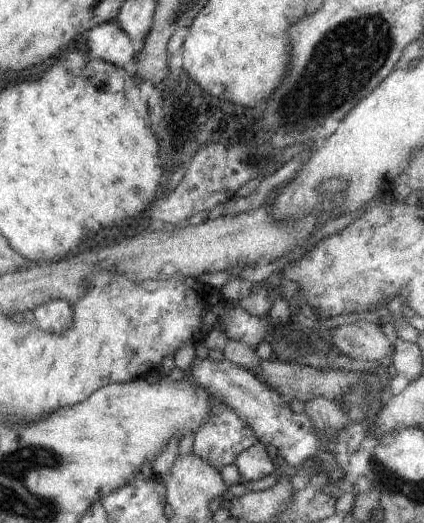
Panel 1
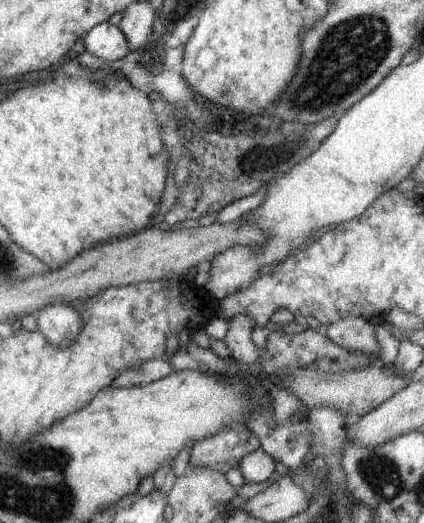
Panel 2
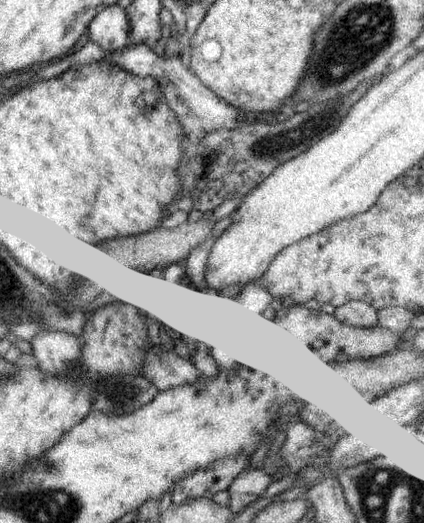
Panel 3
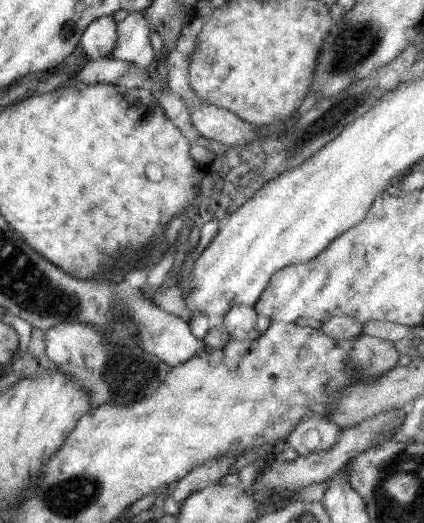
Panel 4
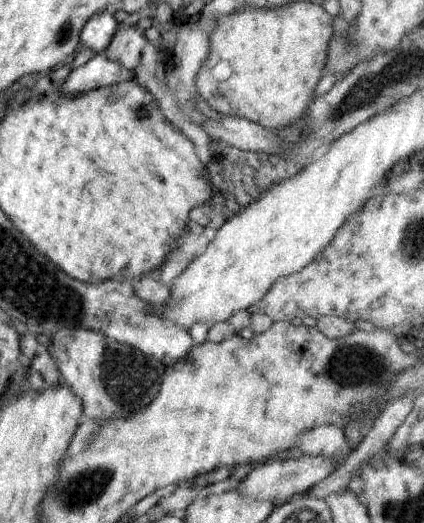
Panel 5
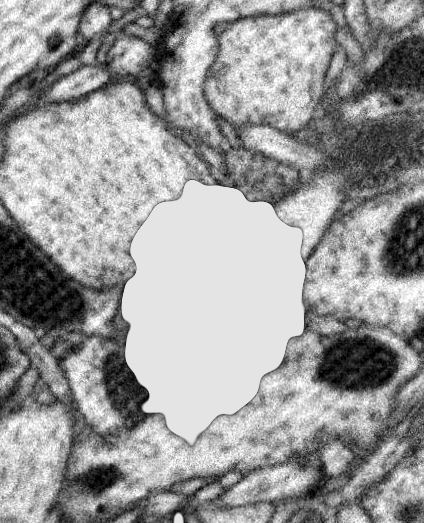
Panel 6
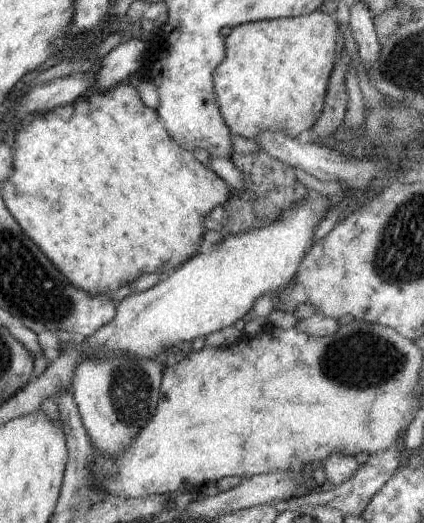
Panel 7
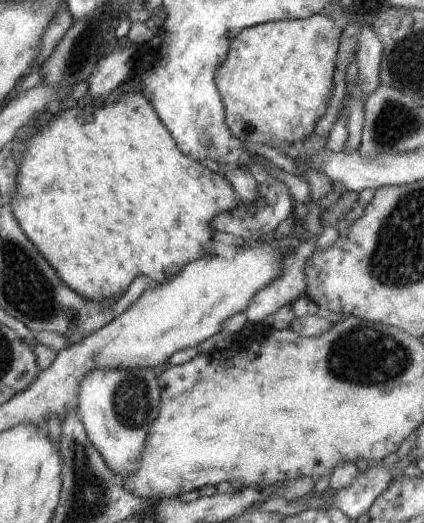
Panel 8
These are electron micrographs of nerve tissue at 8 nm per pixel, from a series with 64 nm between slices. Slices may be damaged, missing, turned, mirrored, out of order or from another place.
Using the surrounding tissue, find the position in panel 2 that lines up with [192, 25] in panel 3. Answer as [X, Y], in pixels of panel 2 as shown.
[185, 37]

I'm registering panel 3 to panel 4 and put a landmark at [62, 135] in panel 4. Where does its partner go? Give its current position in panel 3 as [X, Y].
[67, 126]

